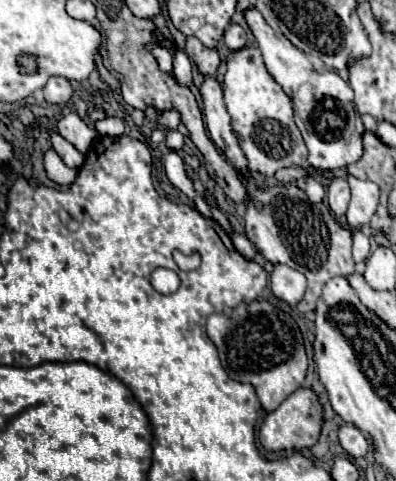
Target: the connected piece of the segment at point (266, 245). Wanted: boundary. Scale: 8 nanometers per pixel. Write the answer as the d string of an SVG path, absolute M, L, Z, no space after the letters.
M251 182L247 184L247 190L251 196L245 214L247 238L267 262L285 264L293 270L299 270L307 278L307 292L297 304L297 310L303 314L313 312L321 288L329 278L349 276L355 272L355 264L351 260L351 230L343 226L323 202L309 202L307 194L299 186L275 184L261 190Z

